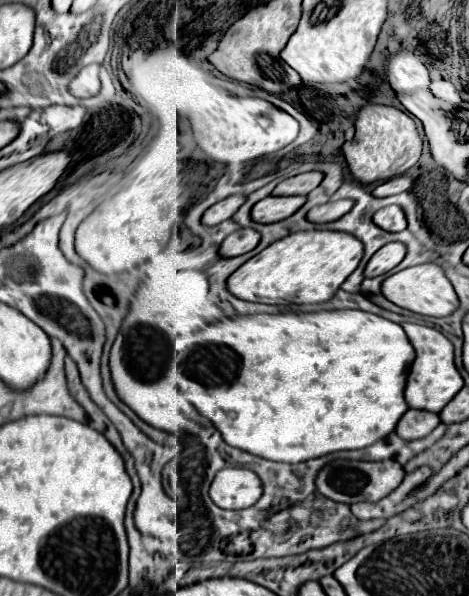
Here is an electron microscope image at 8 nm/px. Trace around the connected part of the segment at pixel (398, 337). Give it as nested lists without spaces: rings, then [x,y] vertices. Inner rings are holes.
[[[344,309],[222,319],[191,333],[190,342],[192,353],[182,363],[174,363],[176,385],[214,423],[228,445],[268,461],[296,465],[338,451],[370,447],[388,437],[408,411],[404,385],[414,361],[414,349],[402,325],[366,311]]]

